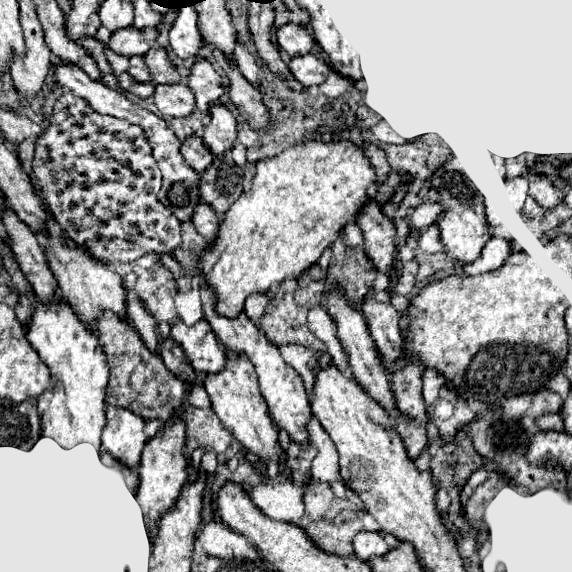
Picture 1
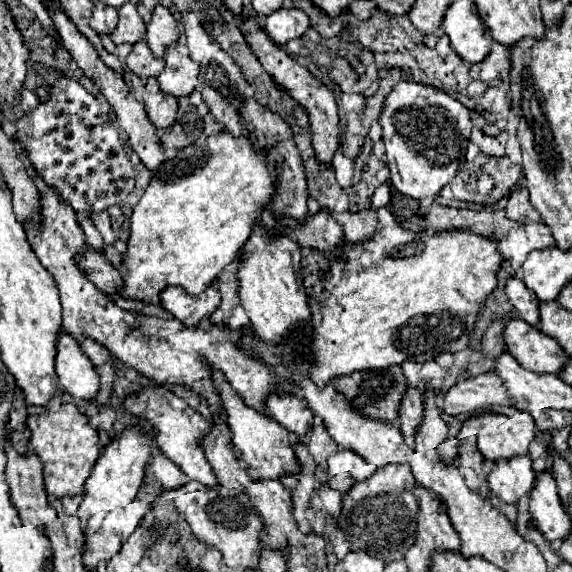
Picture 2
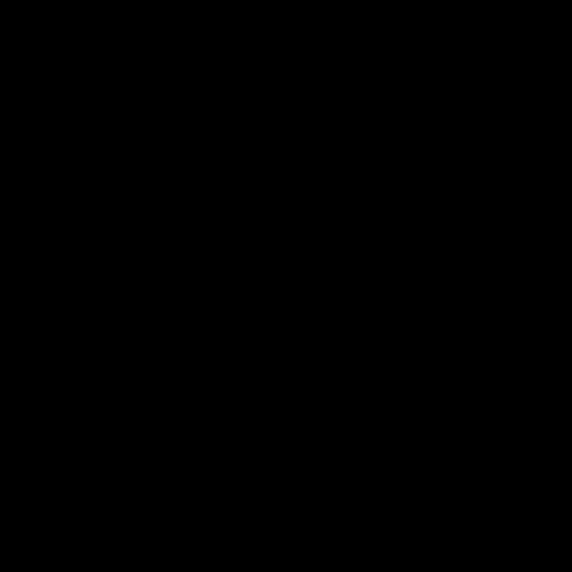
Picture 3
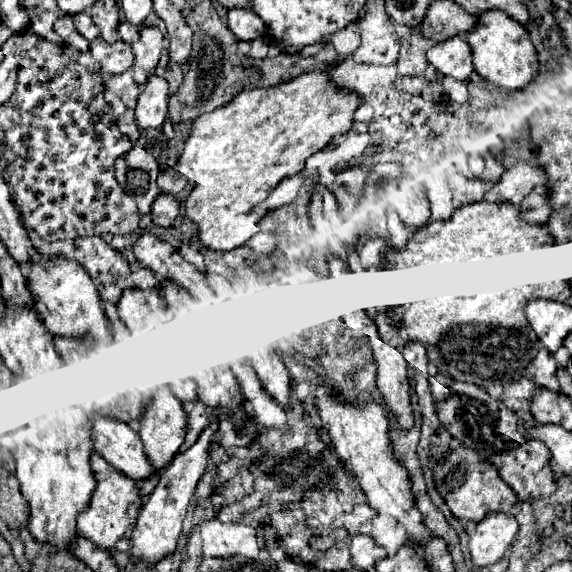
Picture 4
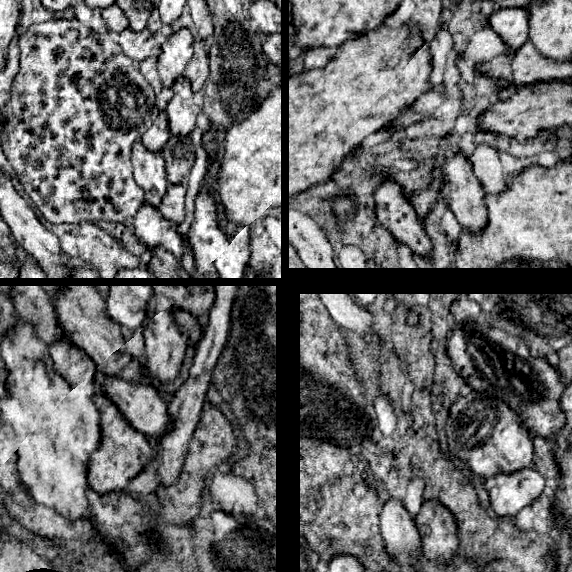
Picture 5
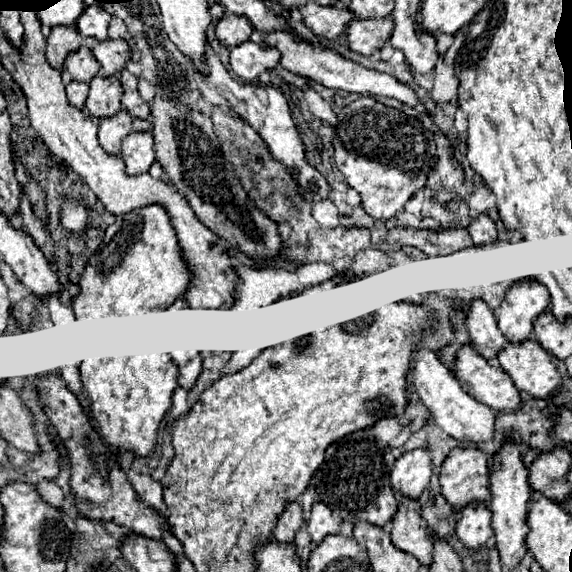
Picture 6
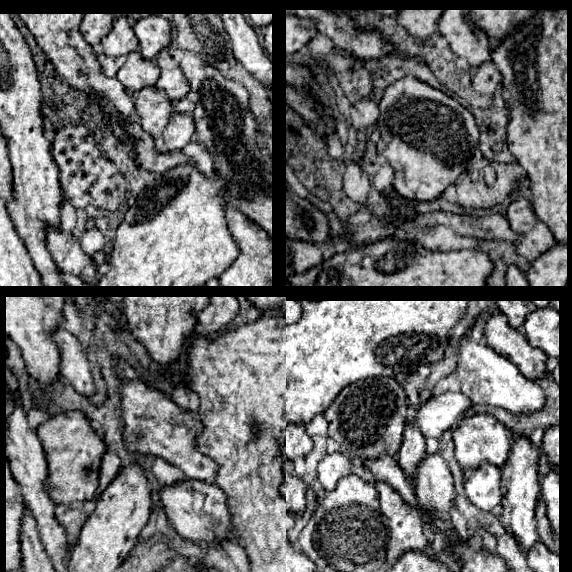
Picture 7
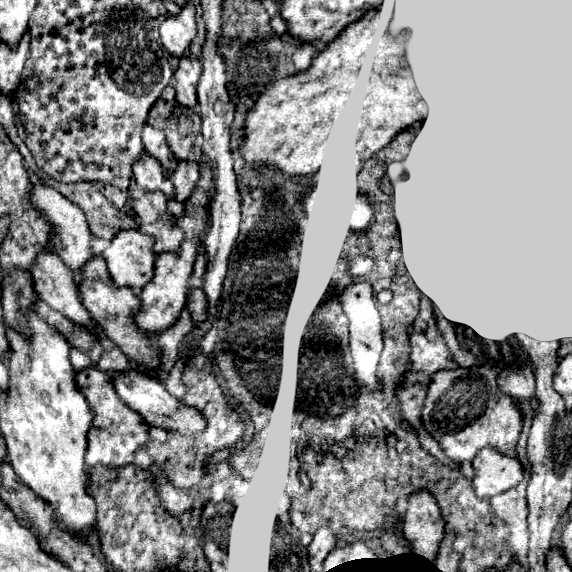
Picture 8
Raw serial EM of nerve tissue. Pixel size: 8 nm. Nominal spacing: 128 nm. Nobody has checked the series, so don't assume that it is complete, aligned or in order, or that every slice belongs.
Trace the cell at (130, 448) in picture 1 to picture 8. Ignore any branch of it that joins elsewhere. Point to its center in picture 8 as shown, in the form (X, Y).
(150, 398)

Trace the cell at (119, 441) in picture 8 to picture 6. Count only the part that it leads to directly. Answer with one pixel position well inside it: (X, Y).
(36, 544)

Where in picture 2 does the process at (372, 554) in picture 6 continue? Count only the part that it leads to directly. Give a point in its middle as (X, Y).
(435, 531)

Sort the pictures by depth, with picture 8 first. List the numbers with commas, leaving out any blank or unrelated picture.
8, 5, 4, 1, 2, 7, 6

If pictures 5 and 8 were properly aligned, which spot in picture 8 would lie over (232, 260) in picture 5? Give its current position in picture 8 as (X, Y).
(217, 246)

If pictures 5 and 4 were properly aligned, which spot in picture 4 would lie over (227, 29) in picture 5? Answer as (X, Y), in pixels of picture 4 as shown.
(200, 36)

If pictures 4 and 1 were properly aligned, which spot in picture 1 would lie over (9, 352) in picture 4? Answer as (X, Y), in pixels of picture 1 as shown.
(54, 375)

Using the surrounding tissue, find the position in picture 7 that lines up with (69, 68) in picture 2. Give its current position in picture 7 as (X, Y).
(65, 78)

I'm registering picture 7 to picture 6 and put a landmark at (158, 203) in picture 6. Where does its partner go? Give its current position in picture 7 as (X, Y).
(186, 179)

